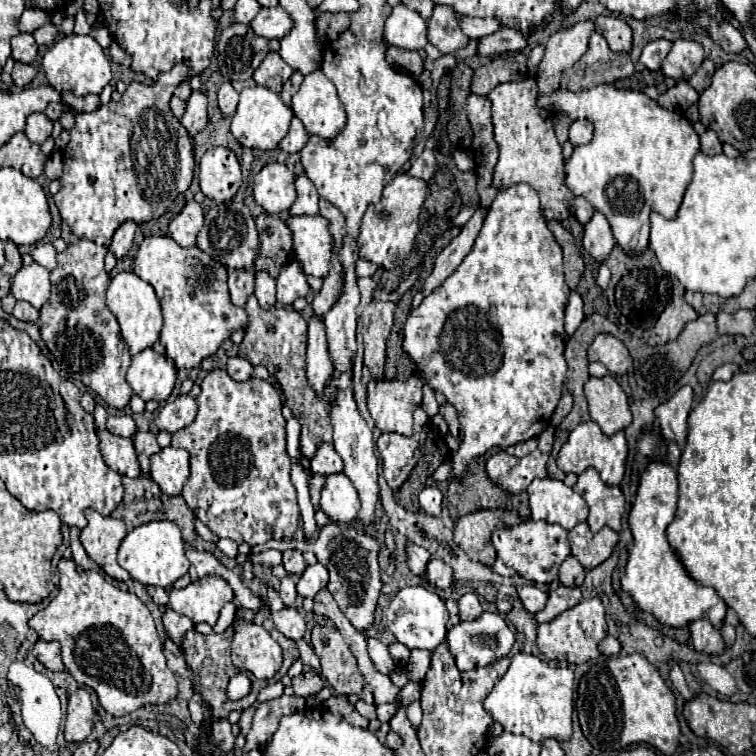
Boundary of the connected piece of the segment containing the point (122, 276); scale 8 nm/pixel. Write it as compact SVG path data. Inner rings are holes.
M119 272L111 278L109 288L107 288L107 308L119 320L121 334L123 334L123 340L127 342L127 346L129 346L131 356L135 356L137 352L141 352L145 348L151 348L159 340L159 332L161 332L161 326L163 326L161 306L159 306L159 300L155 296L153 286L147 284L145 280L141 280L137 274Z

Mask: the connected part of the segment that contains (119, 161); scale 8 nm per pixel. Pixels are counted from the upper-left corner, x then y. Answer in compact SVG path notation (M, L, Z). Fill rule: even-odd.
M181 62L175 64L173 70L159 74L159 78L153 84L129 84L119 102L111 100L109 104L99 106L95 112L77 114L75 128L71 130L71 140L63 150L61 190L53 196L61 212L61 218L69 224L75 236L93 240L95 244L109 246L111 236L119 228L119 224L123 224L125 220L135 220L137 224L141 224L163 216L163 212L169 208L175 196L189 188L195 166L193 144L187 132L181 128L181 122L173 116L169 108L173 90L183 80L187 80L187 66ZM131 150L141 150L141 186L131 158Z

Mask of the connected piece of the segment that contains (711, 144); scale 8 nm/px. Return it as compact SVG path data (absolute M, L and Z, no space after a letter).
M707 130L701 136L701 152L703 154L719 154L721 152L721 142L713 130Z

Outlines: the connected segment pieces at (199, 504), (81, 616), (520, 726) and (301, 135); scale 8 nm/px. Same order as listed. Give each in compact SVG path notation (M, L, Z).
M213 368L201 380L201 394L197 398L199 412L195 420L173 434L171 446L183 448L191 456L191 476L183 486L181 496L189 510L193 510L213 534L231 538L241 544L265 544L267 540L291 540L299 526L299 506L295 486L291 482L289 454L285 448L285 418L281 414L281 396L265 380L249 378L235 382L225 370Z
M73 560L59 562L59 594L49 602L47 608L39 610L31 620L31 628L41 640L57 640L61 644L61 656L67 672L77 680L79 686L89 686L97 692L101 706L111 716L125 716L145 704L167 704L177 696L177 680L165 664L163 644L157 636L157 628L147 606L131 592L123 592L109 584L101 574L83 570Z
M519 652L513 656L507 674L485 698L483 706L505 732L523 734L533 742L543 742L547 738L559 742L569 740L573 716L573 670L549 666L533 654Z
M293 116L291 128L289 128L287 136L279 142L279 148L283 152L299 152L307 144L307 140L309 140L309 134L307 134L303 122L297 116Z

